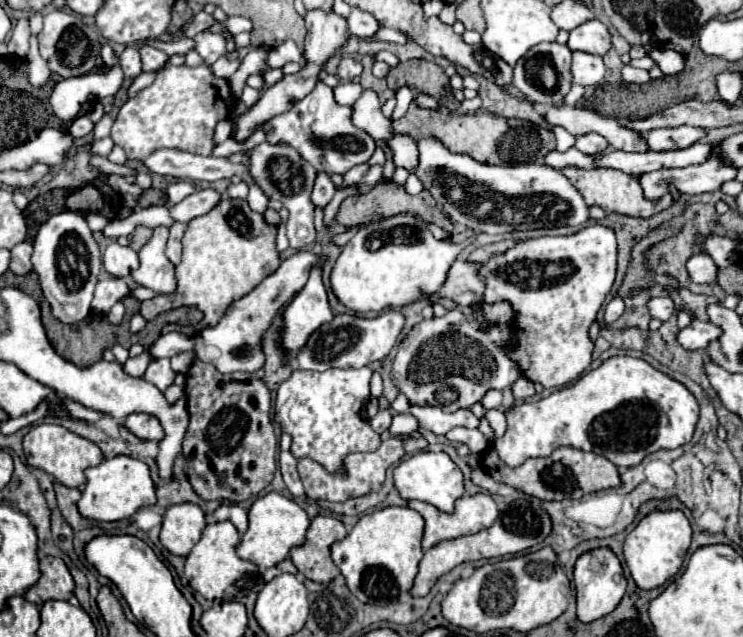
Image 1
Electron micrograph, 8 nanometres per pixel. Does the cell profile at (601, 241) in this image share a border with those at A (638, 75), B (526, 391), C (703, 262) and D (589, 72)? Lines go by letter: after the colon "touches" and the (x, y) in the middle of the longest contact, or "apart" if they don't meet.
A: apart
B: touches (527, 378)
C: apart
D: apart

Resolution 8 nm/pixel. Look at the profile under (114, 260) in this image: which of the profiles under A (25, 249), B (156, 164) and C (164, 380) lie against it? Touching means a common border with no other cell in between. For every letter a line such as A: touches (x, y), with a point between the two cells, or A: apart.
A: apart
B: apart
C: apart

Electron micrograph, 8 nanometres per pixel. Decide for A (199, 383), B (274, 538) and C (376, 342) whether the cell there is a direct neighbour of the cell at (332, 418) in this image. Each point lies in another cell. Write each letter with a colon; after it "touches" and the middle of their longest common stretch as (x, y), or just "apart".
A: touches (272, 410)
B: apart
C: touches (332, 367)

